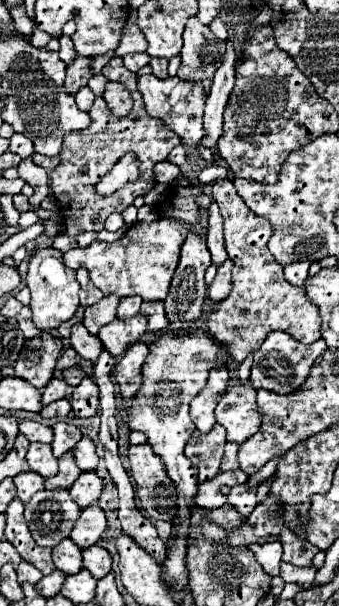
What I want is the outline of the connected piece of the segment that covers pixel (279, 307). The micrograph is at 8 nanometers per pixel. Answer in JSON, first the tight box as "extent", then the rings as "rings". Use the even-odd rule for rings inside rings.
{"extent":[208,179,320,365],"rings":[[[218,179],[212,185],[212,197],[216,199],[216,203],[220,205],[220,213],[224,217],[224,245],[226,245],[226,253],[228,259],[234,261],[232,267],[232,293],[228,295],[228,299],[220,301],[214,311],[208,315],[208,333],[222,345],[228,345],[226,351],[230,355],[230,361],[240,365],[250,353],[258,351],[262,341],[266,339],[268,333],[272,331],[286,331],[288,335],[292,335],[294,339],[302,341],[302,343],[314,343],[320,339],[320,311],[314,303],[308,301],[304,287],[294,287],[290,283],[286,283],[284,279],[284,271],[282,265],[272,257],[272,253],[268,251],[266,243],[272,235],[272,225],[266,217],[254,215],[246,203],[242,203],[242,199],[238,199],[238,193],[234,191],[234,185],[230,179]]]}

